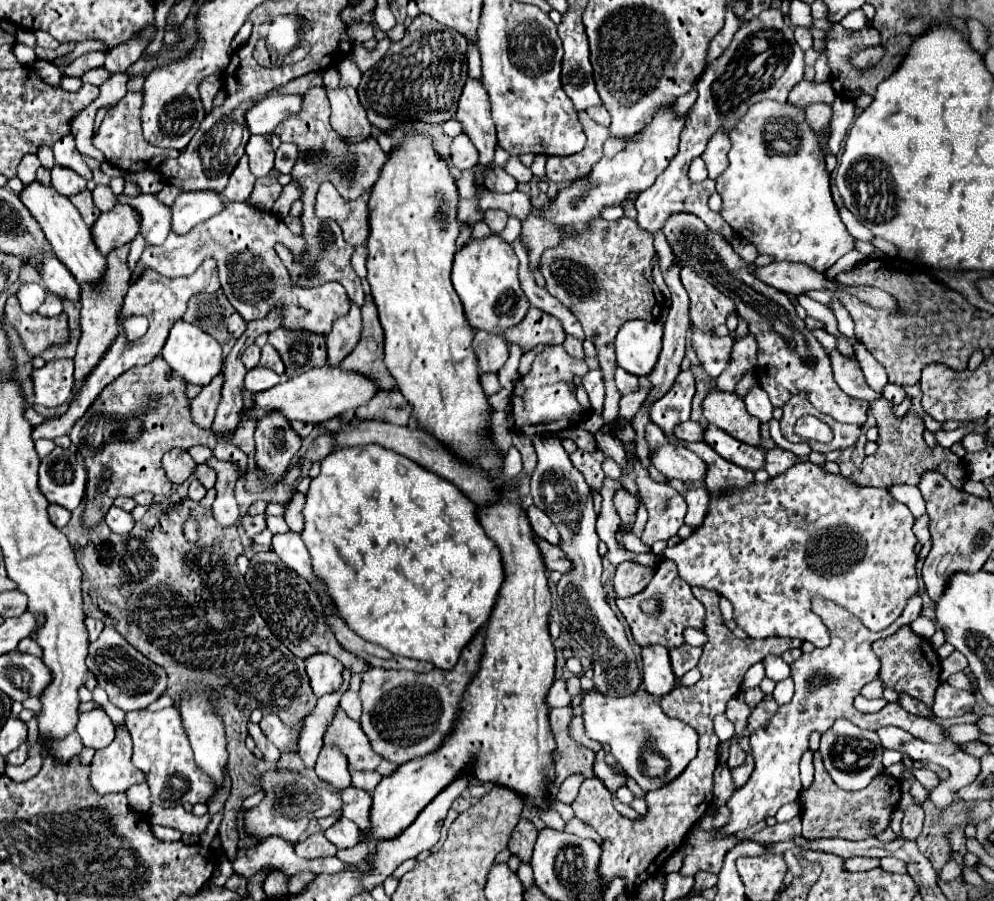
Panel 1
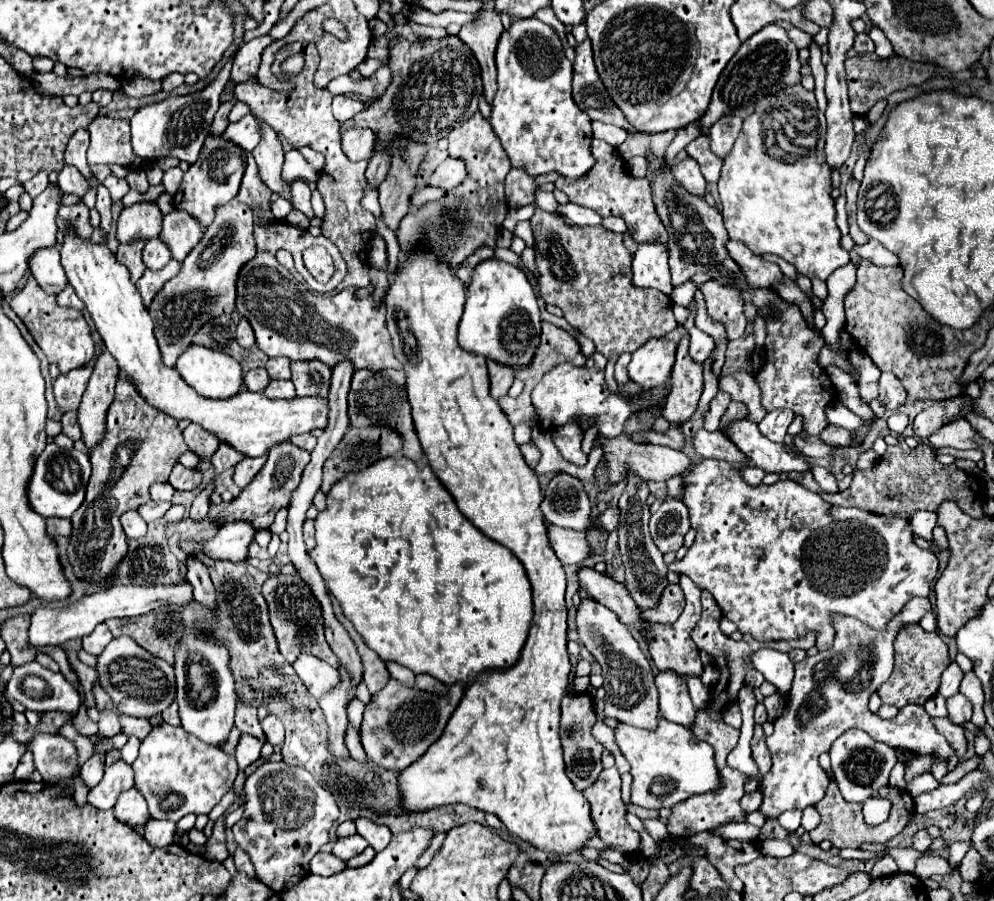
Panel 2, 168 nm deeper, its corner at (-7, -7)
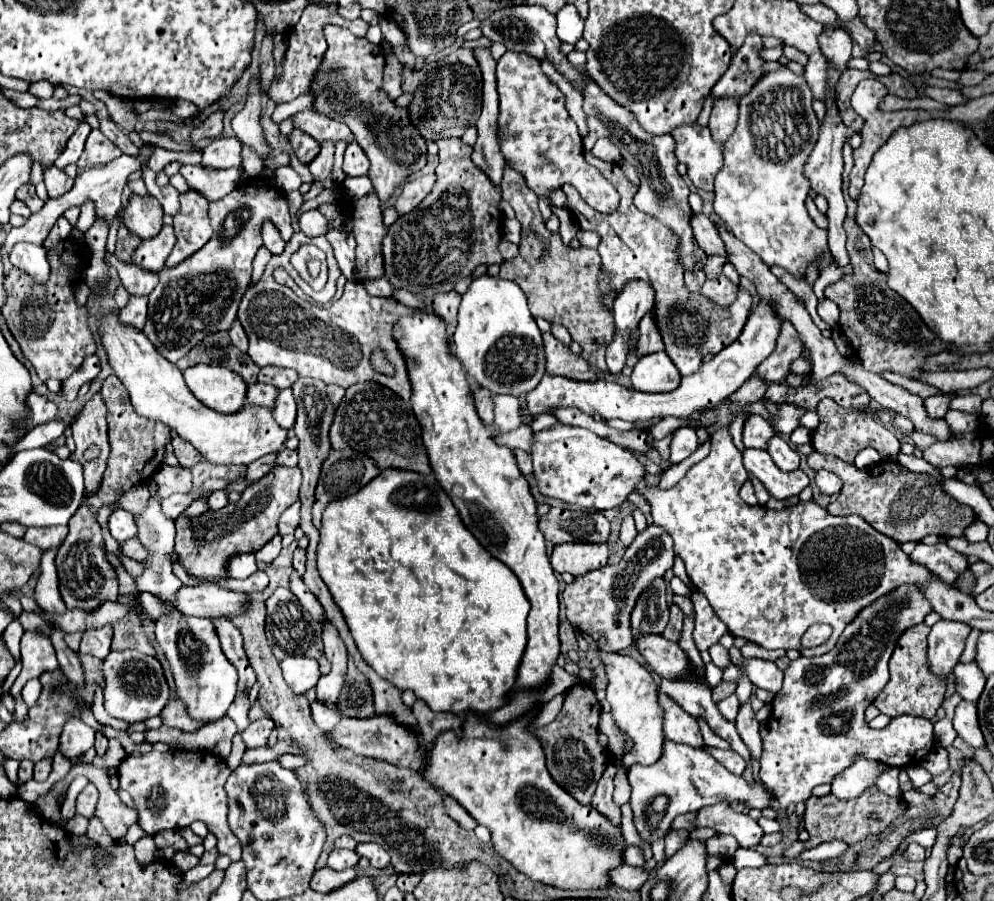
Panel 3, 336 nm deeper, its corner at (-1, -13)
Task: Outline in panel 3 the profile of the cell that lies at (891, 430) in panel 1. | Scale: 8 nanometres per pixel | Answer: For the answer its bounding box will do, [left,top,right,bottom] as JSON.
[807,452,975,542]

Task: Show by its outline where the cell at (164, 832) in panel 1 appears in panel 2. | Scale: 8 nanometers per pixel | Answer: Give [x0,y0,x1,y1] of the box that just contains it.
[145,820,175,846]

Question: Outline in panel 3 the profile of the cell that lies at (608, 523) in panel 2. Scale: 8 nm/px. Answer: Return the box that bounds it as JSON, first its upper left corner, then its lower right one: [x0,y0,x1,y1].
[539,508,609,546]

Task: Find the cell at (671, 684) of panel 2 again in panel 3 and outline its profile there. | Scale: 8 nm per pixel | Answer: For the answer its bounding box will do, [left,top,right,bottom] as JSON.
[659,694,703,748]

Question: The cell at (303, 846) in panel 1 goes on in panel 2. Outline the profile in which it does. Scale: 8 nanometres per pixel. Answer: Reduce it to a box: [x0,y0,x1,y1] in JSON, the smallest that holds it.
[309,852,345,876]

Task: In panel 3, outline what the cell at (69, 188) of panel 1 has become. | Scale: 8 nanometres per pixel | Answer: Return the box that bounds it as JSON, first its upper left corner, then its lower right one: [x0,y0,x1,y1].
[43,166,73,198]

